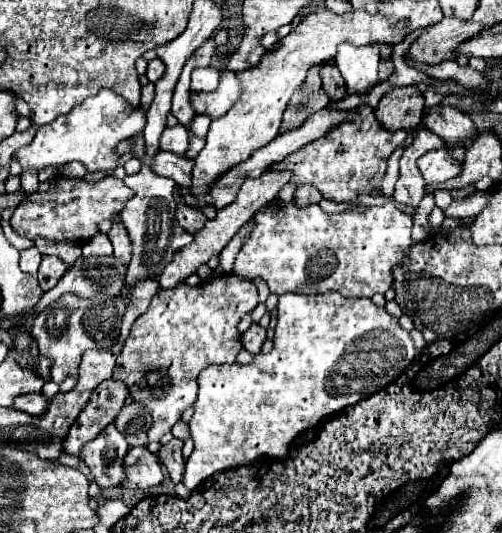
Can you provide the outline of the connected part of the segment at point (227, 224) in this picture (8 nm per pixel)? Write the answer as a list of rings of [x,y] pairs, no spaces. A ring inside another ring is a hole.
[[[265,171],[263,175],[259,175],[259,177],[251,179],[251,181],[245,181],[245,183],[241,185],[241,191],[239,191],[237,199],[235,199],[231,205],[227,205],[227,207],[223,207],[221,211],[217,211],[217,217],[215,217],[213,221],[207,221],[205,227],[203,227],[199,233],[195,233],[193,243],[191,243],[189,247],[179,249],[179,251],[175,253],[173,261],[171,261],[169,265],[165,265],[163,273],[157,277],[159,283],[161,283],[161,287],[165,287],[165,289],[167,289],[167,287],[175,287],[177,281],[187,279],[191,273],[197,271],[197,267],[199,267],[201,263],[207,263],[213,255],[217,255],[217,253],[227,245],[227,241],[239,231],[239,227],[245,225],[267,201],[271,201],[271,199],[279,193],[279,189],[281,189],[285,183],[289,183],[289,179],[291,179],[289,173],[271,173],[271,171]]]

